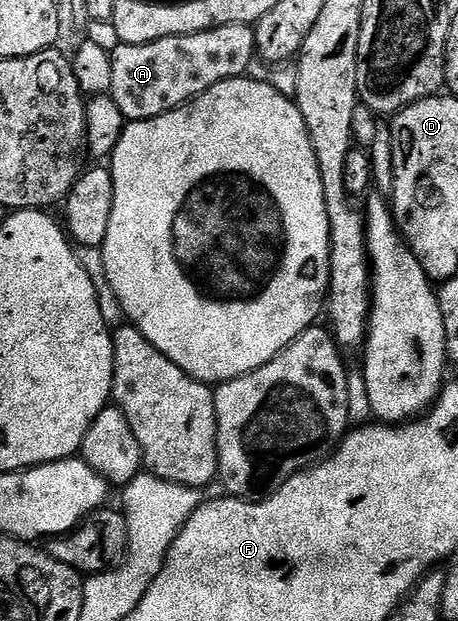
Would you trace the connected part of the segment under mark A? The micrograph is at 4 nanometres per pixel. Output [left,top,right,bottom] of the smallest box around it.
[109,23,256,122]

